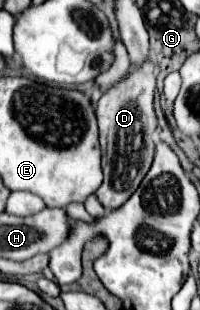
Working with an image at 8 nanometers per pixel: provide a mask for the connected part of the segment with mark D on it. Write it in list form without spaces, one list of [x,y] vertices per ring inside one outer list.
[[[153,63],[141,65],[137,71],[131,71],[125,81],[115,89],[109,89],[97,103],[97,121],[99,121],[99,143],[101,143],[101,163],[103,163],[103,185],[95,191],[97,199],[107,211],[115,211],[125,203],[143,177],[147,175],[153,161],[153,133],[157,127],[153,111],[153,93],[155,93],[155,67]]]

